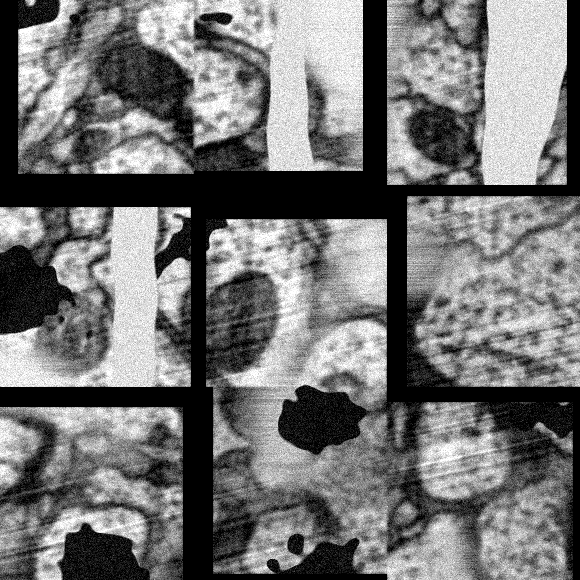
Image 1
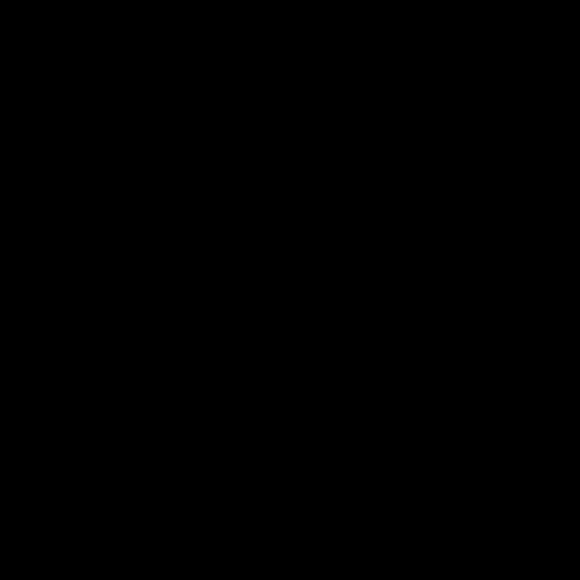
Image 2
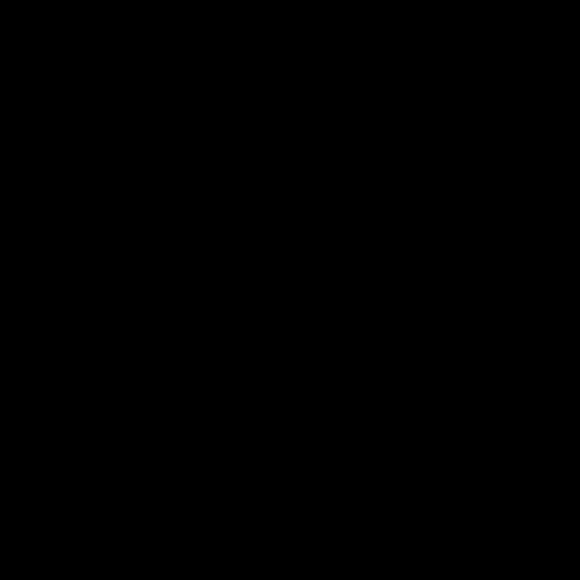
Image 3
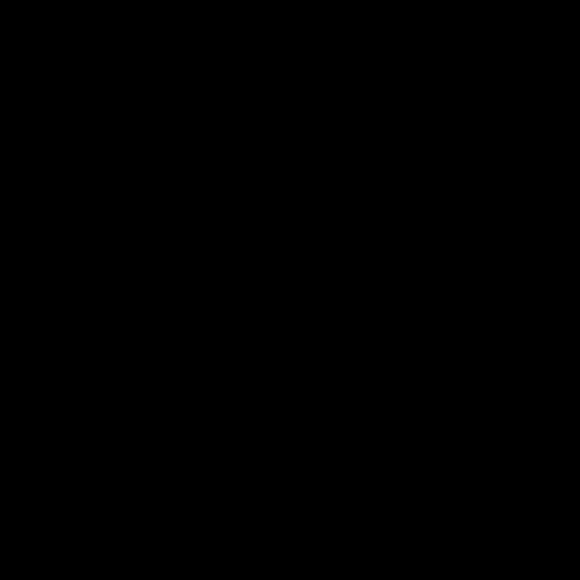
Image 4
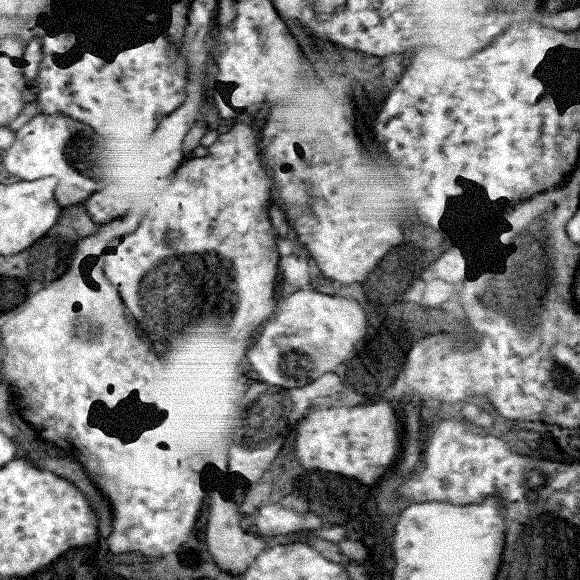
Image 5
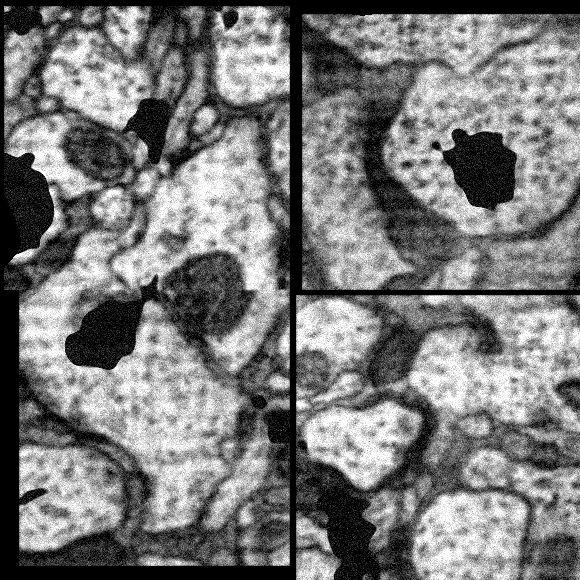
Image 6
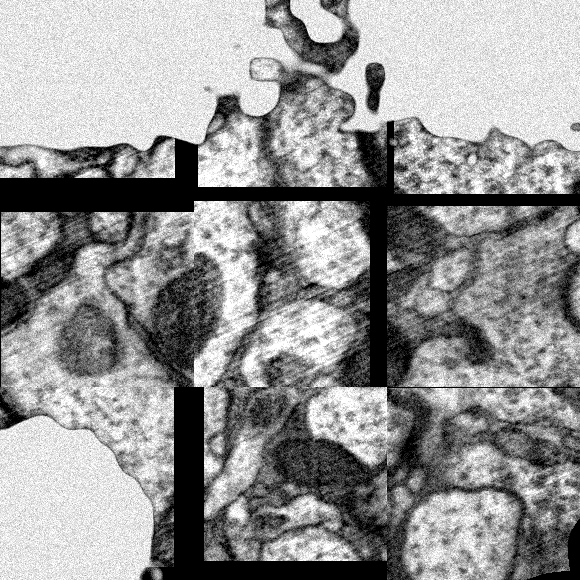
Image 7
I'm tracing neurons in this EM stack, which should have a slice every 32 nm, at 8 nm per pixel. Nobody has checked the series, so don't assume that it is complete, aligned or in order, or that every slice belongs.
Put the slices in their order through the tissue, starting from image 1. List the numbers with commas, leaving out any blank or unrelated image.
1, 6, 7, 5

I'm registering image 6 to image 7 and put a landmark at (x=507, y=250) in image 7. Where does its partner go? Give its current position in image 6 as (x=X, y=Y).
(x=519, y=252)

